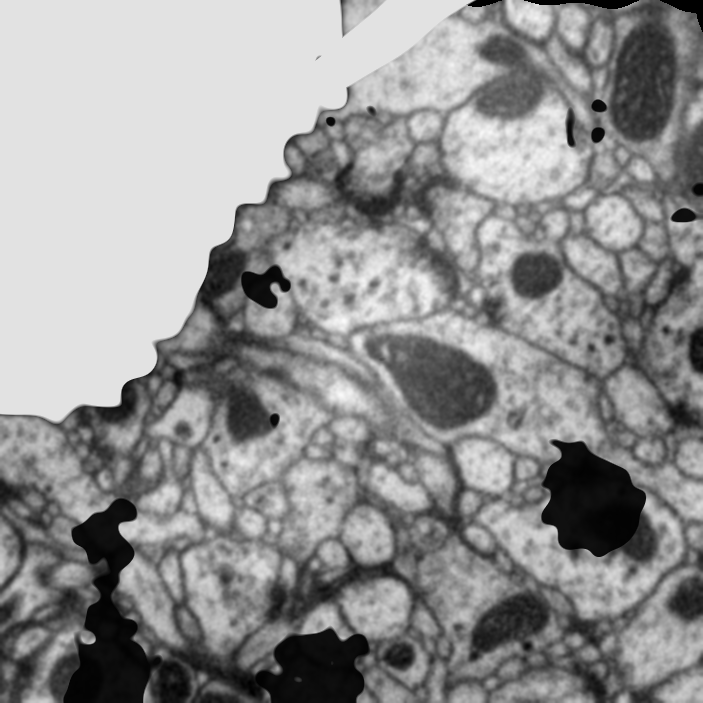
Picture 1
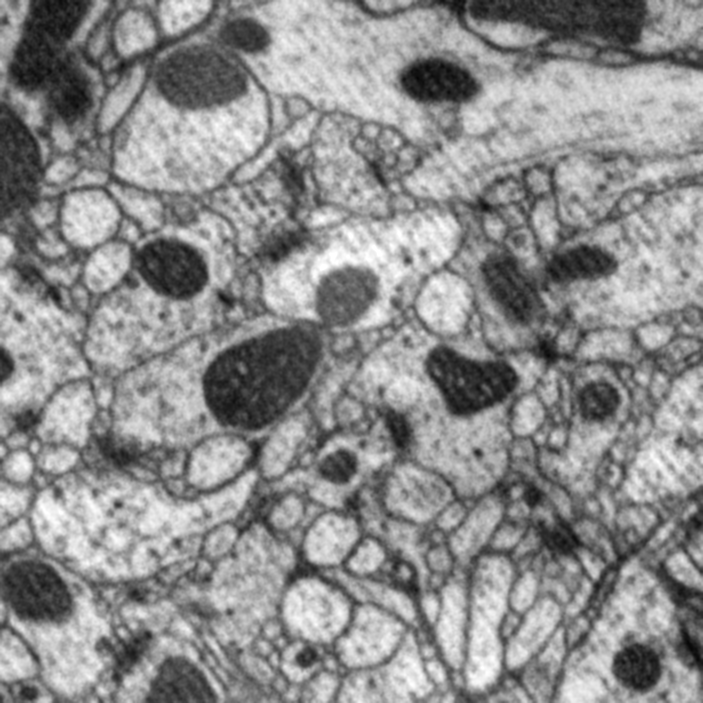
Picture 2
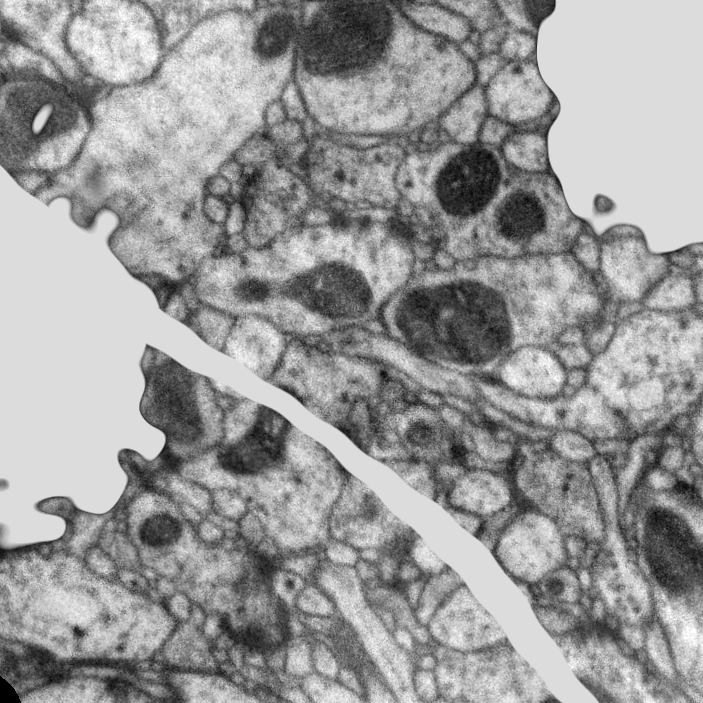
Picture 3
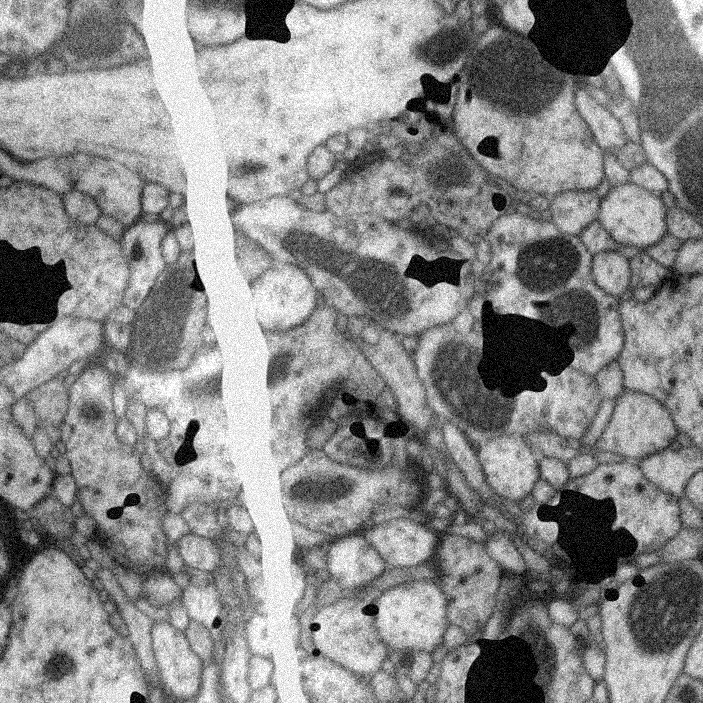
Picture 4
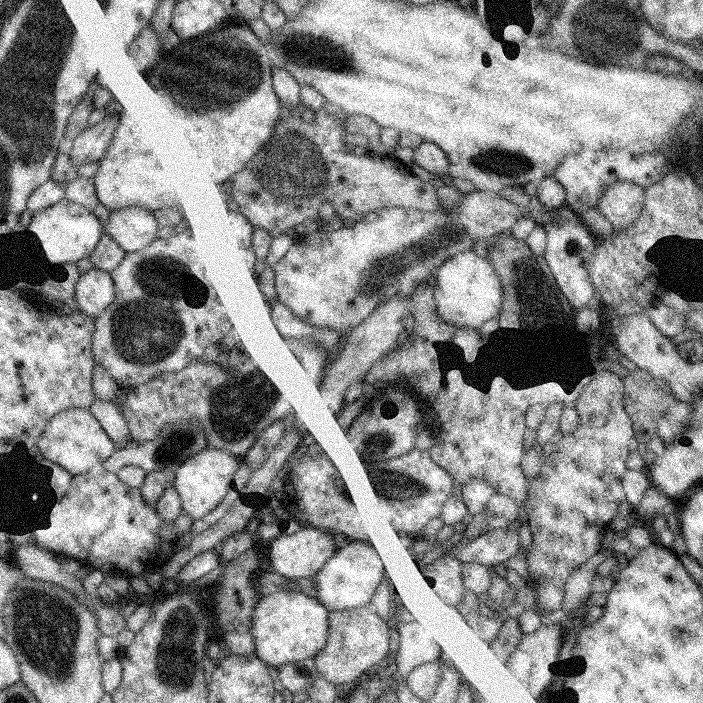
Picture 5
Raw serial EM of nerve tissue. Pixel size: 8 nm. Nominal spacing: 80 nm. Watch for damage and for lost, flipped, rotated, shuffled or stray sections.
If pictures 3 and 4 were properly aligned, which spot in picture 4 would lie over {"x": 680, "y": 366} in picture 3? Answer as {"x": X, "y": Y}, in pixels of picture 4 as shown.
{"x": 636, "y": 530}

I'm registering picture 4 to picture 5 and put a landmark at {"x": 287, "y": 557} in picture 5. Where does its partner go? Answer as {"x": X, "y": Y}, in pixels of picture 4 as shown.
{"x": 423, "y": 548}

